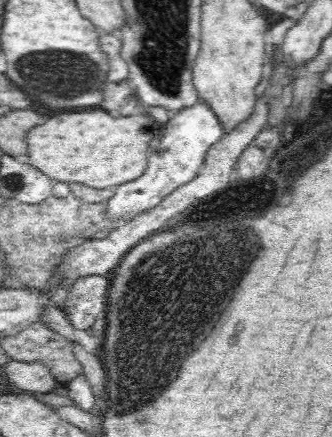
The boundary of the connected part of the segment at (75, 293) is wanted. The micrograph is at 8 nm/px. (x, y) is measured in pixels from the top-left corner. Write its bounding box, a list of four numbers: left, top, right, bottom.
[59,275,109,330]

